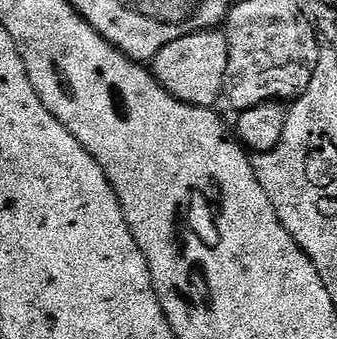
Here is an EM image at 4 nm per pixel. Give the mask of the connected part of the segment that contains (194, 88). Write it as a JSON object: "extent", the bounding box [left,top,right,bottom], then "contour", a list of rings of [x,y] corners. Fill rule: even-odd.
{"extent":[153,31,231,109],"contour":[[[222,31],[194,32],[185,38],[177,38],[177,42],[169,42],[169,46],[162,48],[155,55],[153,71],[159,85],[170,96],[198,108],[214,109],[215,103],[219,99],[222,101],[225,96],[230,53],[231,47]]]}

